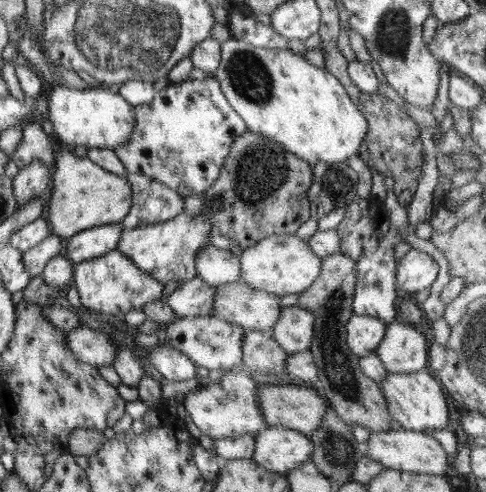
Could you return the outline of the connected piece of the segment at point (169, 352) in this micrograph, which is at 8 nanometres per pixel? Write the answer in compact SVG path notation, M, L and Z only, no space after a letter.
M159 345L149 348L152 365L162 373L163 377L170 381L185 381L197 378L197 365L194 365L188 357L177 348L168 345Z

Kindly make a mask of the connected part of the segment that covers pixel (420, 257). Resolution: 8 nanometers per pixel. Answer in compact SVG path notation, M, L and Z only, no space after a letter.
M410 249L397 264L395 284L399 293L413 296L430 288L438 276L438 263L428 253Z

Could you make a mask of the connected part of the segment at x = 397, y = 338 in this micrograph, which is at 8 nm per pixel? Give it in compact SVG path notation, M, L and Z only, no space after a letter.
M395 320L386 327L386 334L374 351L387 373L411 374L425 369L428 348L418 326Z

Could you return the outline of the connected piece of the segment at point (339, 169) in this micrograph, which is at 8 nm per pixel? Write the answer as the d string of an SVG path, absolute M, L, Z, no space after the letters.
M318 163L312 166L313 181L308 189L310 216L322 218L358 197L359 176L347 164Z

